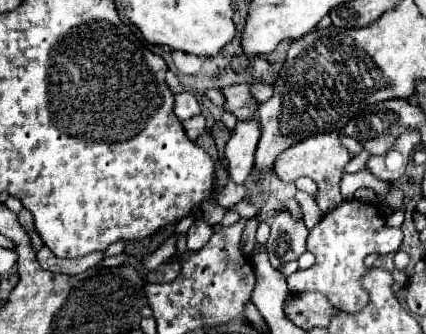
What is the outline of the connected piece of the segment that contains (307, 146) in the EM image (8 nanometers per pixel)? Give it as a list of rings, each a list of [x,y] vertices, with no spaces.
[[[333,131],[333,133],[319,133],[319,135],[313,135],[313,137],[307,137],[299,143],[295,143],[285,153],[281,153],[281,157],[277,157],[273,171],[285,183],[297,181],[303,175],[311,177],[319,185],[319,205],[327,213],[329,209],[337,207],[343,201],[341,193],[339,193],[339,183],[341,183],[341,177],[345,173],[345,165],[349,161],[351,161],[351,153],[341,145],[339,135]]]

